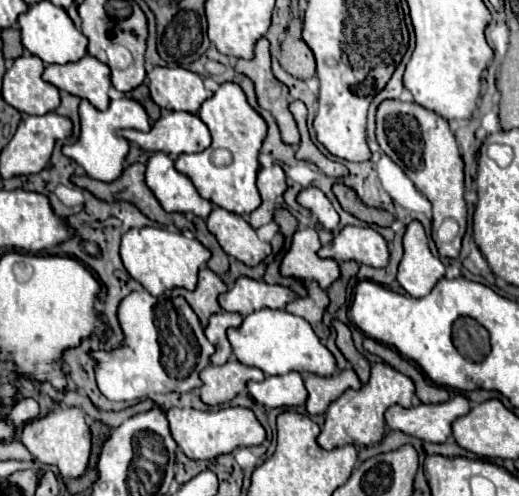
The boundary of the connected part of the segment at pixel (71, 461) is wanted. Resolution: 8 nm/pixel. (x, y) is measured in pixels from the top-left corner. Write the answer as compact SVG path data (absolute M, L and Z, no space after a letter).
M80 408L54 410L42 418L30 420L22 430L20 442L30 450L30 454L36 460L48 466L58 466L62 478L80 478L88 468L92 434L90 434L90 426L86 424L86 414Z

